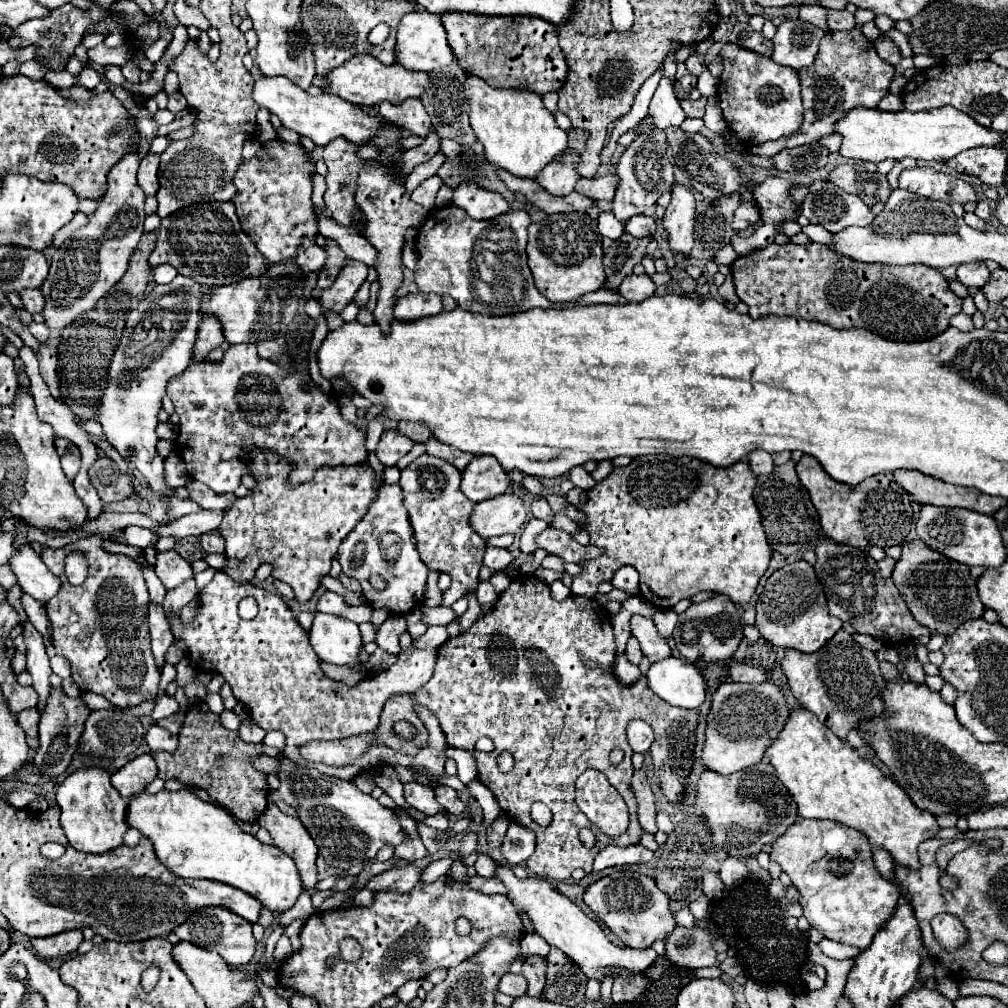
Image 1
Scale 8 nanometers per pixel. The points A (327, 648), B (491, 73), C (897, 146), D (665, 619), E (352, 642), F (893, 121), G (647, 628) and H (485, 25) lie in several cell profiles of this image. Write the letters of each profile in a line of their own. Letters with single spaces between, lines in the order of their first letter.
A E
B H
C F
D
G

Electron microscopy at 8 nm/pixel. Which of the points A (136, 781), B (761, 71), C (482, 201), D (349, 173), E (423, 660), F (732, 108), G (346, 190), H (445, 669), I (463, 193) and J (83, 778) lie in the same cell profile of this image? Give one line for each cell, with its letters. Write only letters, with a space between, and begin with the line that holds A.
A
B F
C I
D G
E
H
J

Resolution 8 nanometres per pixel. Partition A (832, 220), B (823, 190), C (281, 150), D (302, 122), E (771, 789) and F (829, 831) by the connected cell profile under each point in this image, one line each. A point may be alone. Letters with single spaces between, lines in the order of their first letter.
A B
C
D
E
F

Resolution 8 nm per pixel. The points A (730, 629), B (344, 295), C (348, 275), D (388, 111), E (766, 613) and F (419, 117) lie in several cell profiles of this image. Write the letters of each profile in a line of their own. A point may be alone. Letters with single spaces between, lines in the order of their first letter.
A
B C
D F
E

